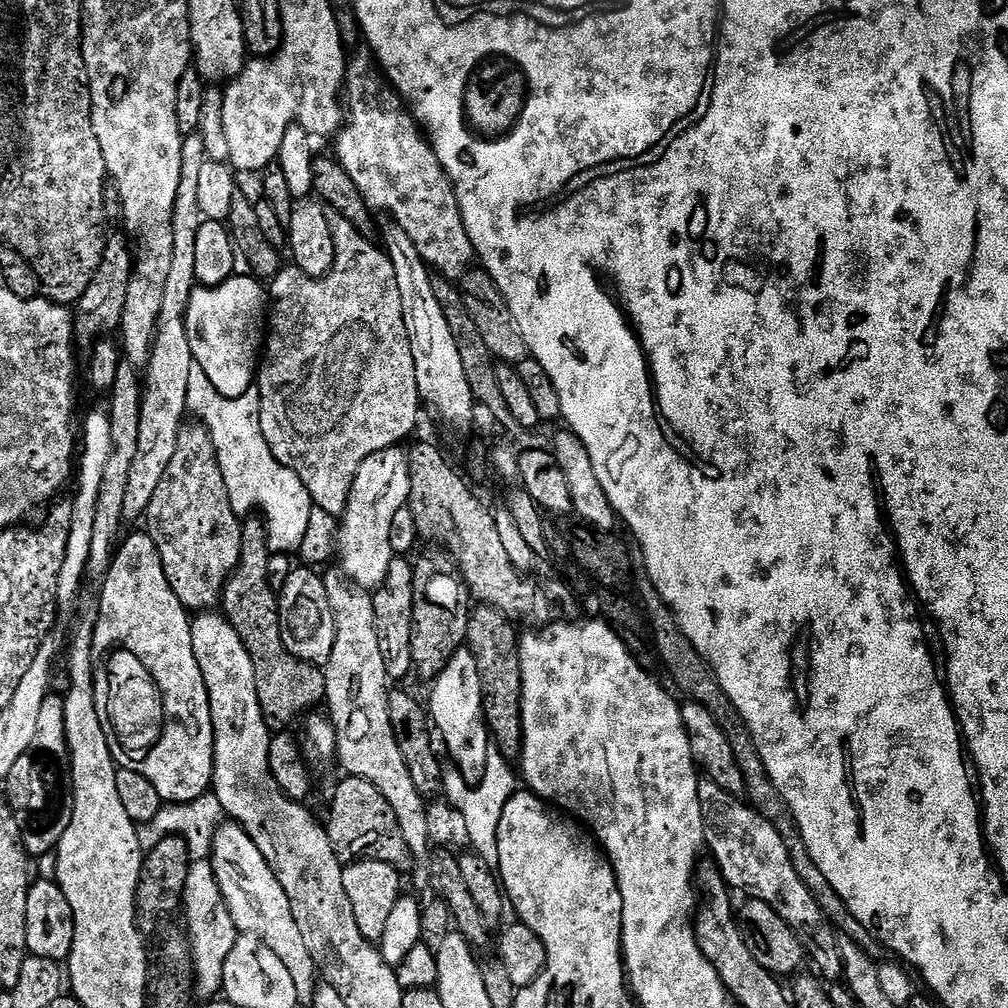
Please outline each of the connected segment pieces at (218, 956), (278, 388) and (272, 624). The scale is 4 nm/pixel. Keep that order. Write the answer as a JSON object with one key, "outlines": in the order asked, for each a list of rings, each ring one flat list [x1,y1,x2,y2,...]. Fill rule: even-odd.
{"outlines":[[[207,859,189,863,184,887,184,924,188,927,186,939,192,953,192,970,194,973,194,992,197,997,208,1000,211,996,219,997,224,986,224,966,230,950,238,935,234,922,228,913,228,907,220,893,216,875]],[[334,211,328,212,328,221,330,222,330,230,334,238,334,266,328,271,327,276,305,276,303,274,295,274,296,276,287,276,281,274,271,281,270,284,270,319,266,324,266,343,262,348,262,359,258,364,258,387,260,389,260,425,262,426,262,434,266,438,266,442,270,446,270,450,274,454,274,458,278,462,282,462,282,466,286,466,290,470,294,470,294,474,298,474,298,478,302,478,302,482,309,491,310,498,313,505,317,509,320,508,328,516,339,518,344,515,348,499,350,498,350,490,354,478,358,474,358,466,362,466,362,462,366,462,366,458,370,458,370,454,374,454,378,450,386,450,387,448,394,448,403,445,404,439,411,434,416,428,416,423,420,420,420,408,422,409,422,401,420,398,420,391,418,390,418,378,414,370,414,354,410,354,410,338,406,334,406,322,402,318,402,297,398,295,398,278,394,278,394,266,390,262,387,251,383,247,372,245,373,241,369,237,363,236,359,230,350,222,346,222,346,218,342,218,342,214]],[[248,518,243,521,242,544,240,546,240,561,236,569,229,576,222,593,222,612,227,616,230,626,242,638,242,646,246,646,246,654,250,654,250,662,254,662,254,682,258,702,262,706,262,718,270,730,284,730,287,724,292,724,296,716,303,717,325,703,326,678,323,667,302,662,286,650,282,642,282,630,280,629,280,602,278,593,270,586,268,581,268,558,270,551,267,544,267,530,265,521,260,518]]]}

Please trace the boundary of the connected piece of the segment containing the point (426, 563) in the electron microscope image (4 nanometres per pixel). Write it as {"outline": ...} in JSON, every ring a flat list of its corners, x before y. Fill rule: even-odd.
{"outline":[[429,547,429,552,414,567,414,614,412,615,412,667,415,675,420,675,427,682,435,681,440,671,450,662,450,658,458,649,465,647,468,638,468,618,470,615,470,593,464,581,460,579,455,560,439,547]]}

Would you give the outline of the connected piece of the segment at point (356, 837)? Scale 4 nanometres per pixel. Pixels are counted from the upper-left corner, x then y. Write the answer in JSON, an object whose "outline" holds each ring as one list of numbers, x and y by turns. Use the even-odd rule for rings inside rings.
{"outline":[[345,775,343,779,332,796,326,819,330,846,341,865,355,864,357,860,373,860,386,862,401,874,407,873,407,868,414,863,414,857,406,846,406,838,402,838,398,818,394,818,394,810,390,810,386,798,382,798,377,788,362,778]]}

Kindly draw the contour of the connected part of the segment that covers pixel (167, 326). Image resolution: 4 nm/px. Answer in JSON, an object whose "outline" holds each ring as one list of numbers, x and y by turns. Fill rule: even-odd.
{"outline":[[203,135,184,137,182,146,182,178,178,182,178,194,174,202,174,259,166,281,162,297,162,314,158,314,158,326,152,353,147,368,142,372,143,396,141,398,141,425,138,431,138,450,126,485,124,514,129,521,145,515,150,506,150,498,174,458,174,446,178,444,180,427,186,422,188,411,188,391,190,390,190,366,194,363,190,340,186,334,186,310,190,306,192,291,198,287,194,274,194,253,198,247,198,230,205,218,198,206,198,177,202,166,210,159,208,144]]}

